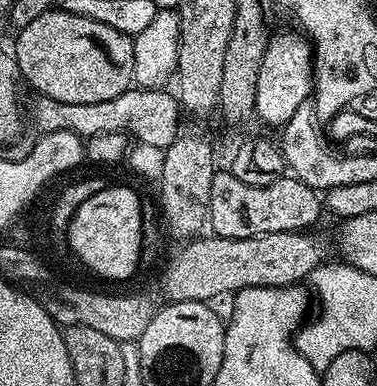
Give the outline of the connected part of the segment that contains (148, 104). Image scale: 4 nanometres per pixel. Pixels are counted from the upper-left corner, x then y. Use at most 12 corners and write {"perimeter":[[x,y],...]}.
{"perimeter":[[162,88],[64,104],[40,96],[41,131],[125,133],[165,150],[181,131],[181,103]]}

